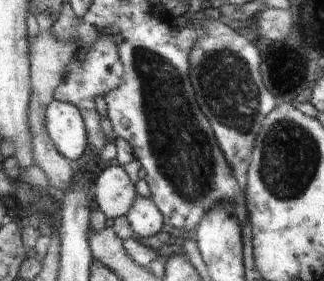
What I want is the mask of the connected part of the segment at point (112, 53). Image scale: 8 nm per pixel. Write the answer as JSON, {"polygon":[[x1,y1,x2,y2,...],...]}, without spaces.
{"polygon":[[105,32,99,35,93,43,89,45,87,52,83,52,80,58,75,56,75,60,71,63,70,73,66,76,65,82,57,89,55,98,65,102,73,103,80,107,81,113,84,114,86,125,88,126,90,148,97,154,97,159,100,159,100,154,103,149,107,147,107,135,103,131,103,119,99,115,97,109,97,97,106,97,110,92,113,92,119,85,124,83,124,76,126,75,126,66,121,58,120,45,118,44,118,37,113,32]]}

